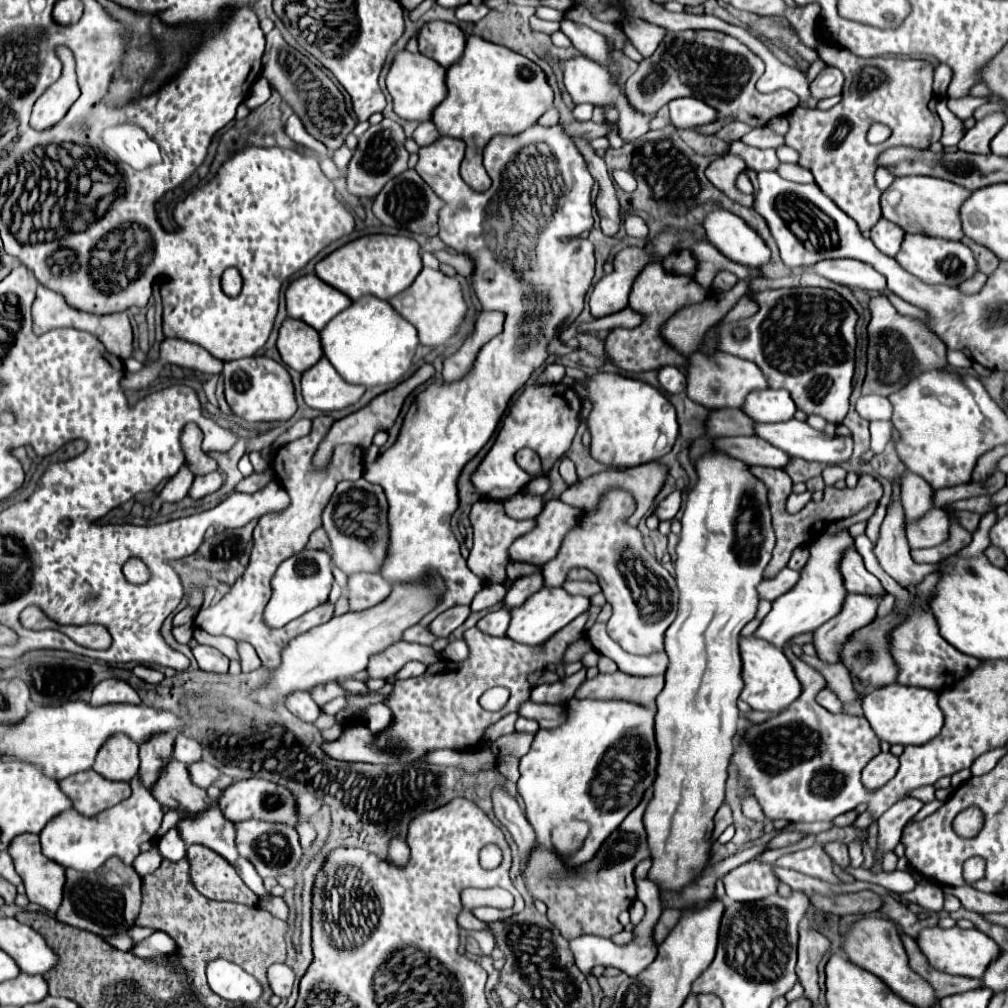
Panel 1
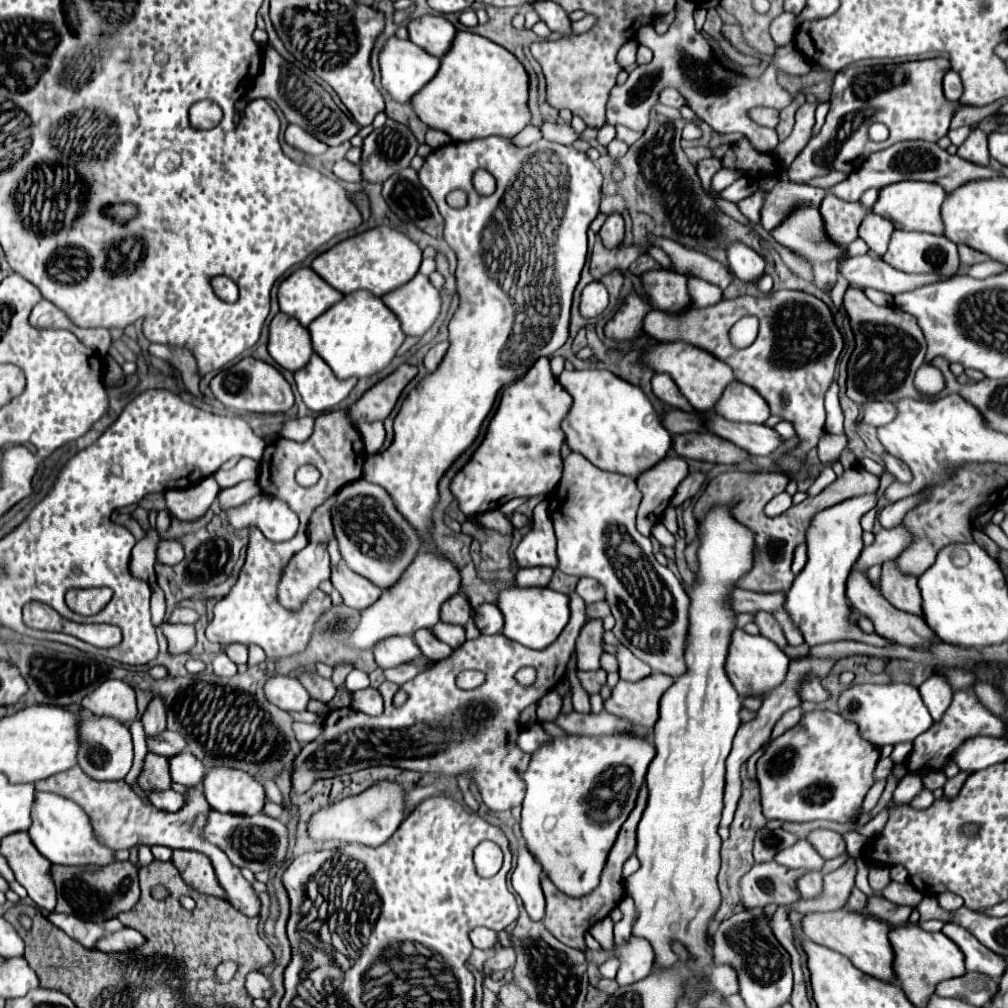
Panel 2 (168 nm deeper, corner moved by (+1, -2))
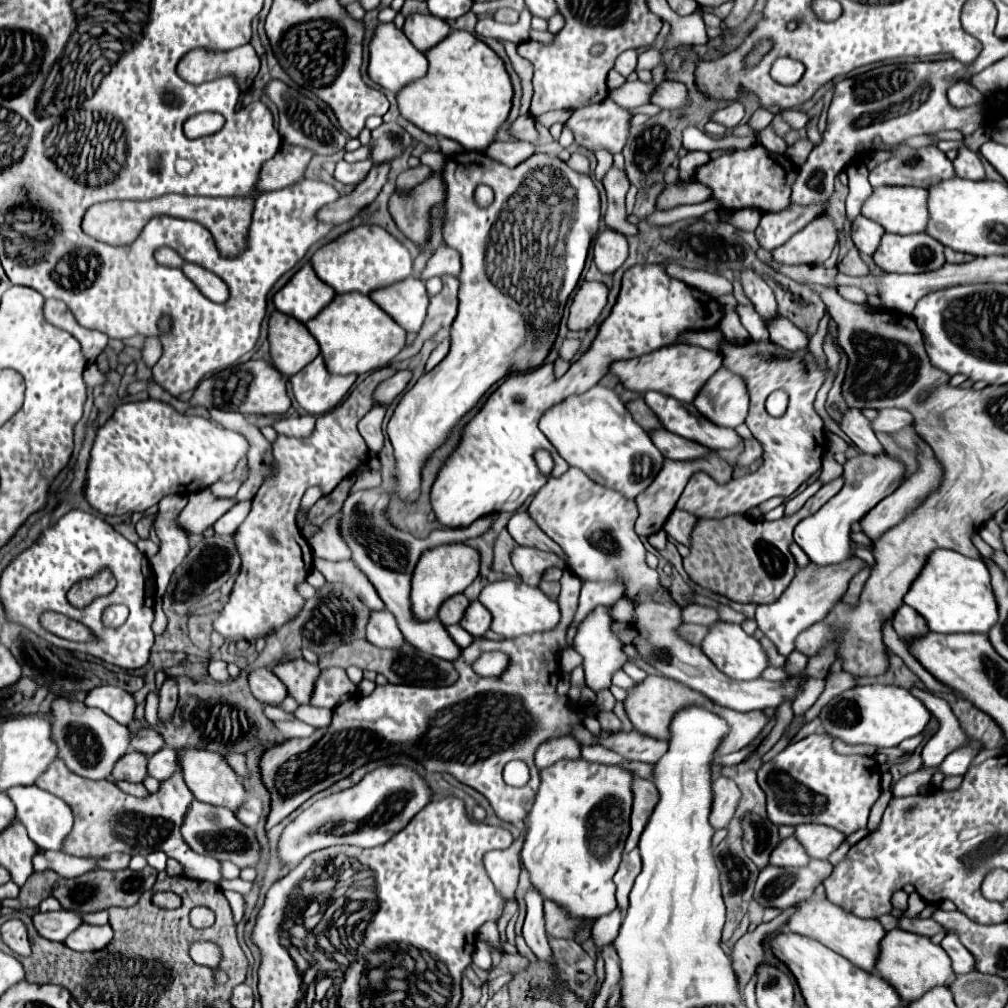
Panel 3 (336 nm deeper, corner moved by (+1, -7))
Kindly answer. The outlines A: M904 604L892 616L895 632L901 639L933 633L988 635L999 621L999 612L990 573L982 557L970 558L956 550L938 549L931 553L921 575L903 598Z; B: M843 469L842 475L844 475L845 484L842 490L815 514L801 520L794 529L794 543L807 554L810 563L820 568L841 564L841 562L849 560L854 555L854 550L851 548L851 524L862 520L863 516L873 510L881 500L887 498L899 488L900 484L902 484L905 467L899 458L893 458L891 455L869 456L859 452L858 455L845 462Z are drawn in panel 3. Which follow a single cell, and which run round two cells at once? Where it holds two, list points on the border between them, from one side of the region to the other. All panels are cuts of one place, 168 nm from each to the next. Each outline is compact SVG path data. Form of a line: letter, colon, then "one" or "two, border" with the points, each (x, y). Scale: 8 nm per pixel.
A: two, border (904, 603), (912, 607), (924, 619), (930, 630)
B: one

